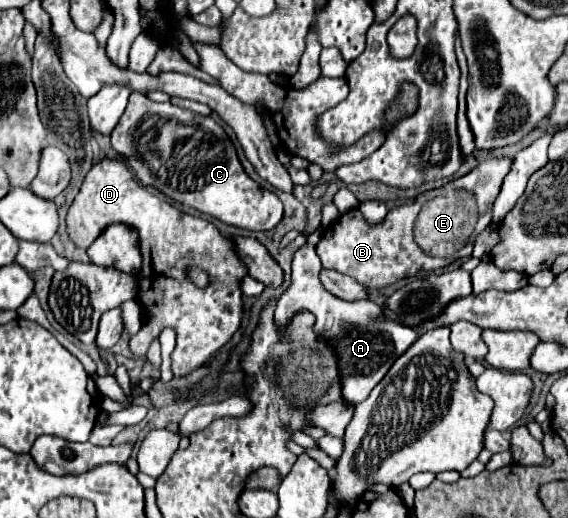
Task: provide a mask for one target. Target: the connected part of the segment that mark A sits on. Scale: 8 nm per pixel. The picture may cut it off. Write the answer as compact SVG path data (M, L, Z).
M303 245L293 259L291 285L285 289L283 297L275 305L275 329L279 337L285 337L285 329L291 323L291 317L301 309L309 309L315 315L313 331L323 343L327 343L335 351L341 379L341 397L345 403L357 405L369 397L371 389L385 377L395 359L401 357L415 343L415 339L419 339L419 335L411 327L387 319L383 315L383 307L369 299L347 303L331 295L323 289L319 281L319 271L321 261L315 253L315 247Z

